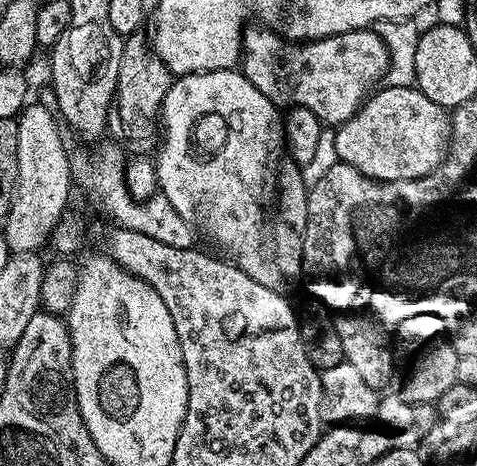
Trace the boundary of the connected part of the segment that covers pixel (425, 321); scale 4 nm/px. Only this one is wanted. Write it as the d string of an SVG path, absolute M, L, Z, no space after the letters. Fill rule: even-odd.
M414 314L414 318L406 318L395 329L394 359L396 370L394 384L399 396L406 402L422 402L435 404L436 399L450 386L456 383L458 356L456 348L448 332L444 328L444 320L434 314Z

